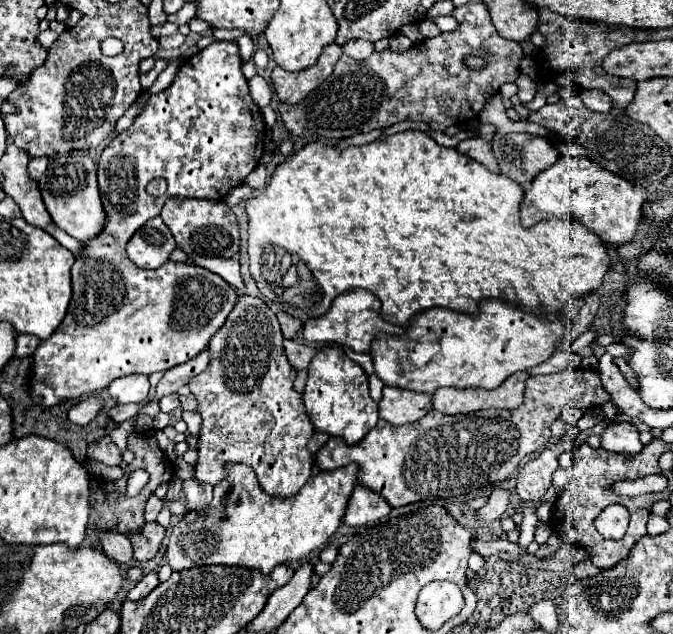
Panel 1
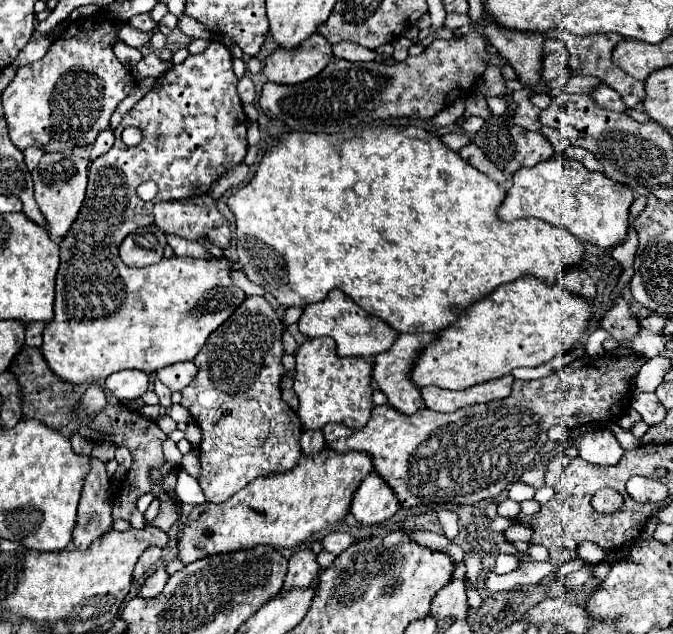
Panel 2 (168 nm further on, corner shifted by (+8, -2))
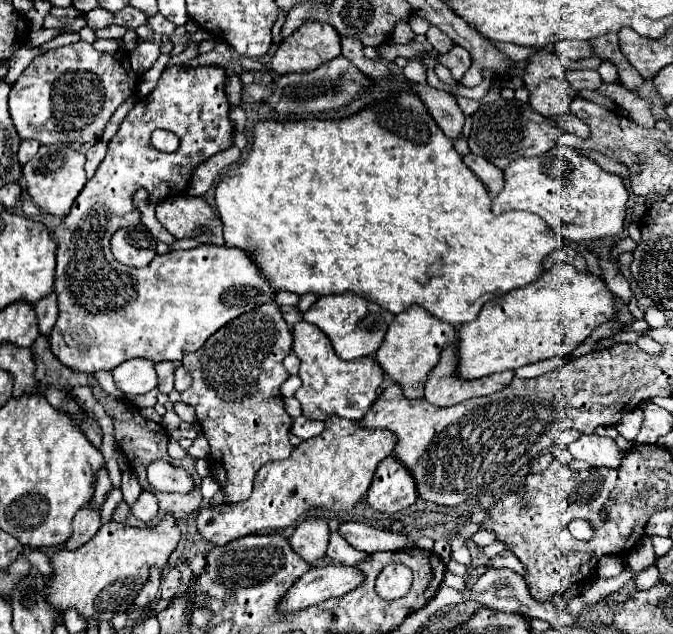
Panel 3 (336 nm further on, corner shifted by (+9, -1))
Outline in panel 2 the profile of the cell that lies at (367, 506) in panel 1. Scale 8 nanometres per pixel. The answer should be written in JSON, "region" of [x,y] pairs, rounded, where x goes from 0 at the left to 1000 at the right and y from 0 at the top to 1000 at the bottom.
{"region":[[[550,746],[526,778],[520,809],[541,828],[556,828],[579,819],[594,803],[582,771],[559,749]]]}

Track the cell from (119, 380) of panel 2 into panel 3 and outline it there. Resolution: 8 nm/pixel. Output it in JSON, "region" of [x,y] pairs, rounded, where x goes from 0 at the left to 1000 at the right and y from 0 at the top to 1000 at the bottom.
{"region":[[[198,565],[183,574],[177,574],[168,584],[171,609],[183,621],[218,621],[221,615],[233,612],[233,590],[230,590],[230,571],[215,565]]]}

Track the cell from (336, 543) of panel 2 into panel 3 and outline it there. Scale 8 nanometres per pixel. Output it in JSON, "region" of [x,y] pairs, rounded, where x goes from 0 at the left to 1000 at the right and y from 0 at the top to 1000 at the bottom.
{"region":[[[510,823],[504,830],[504,839],[527,868],[539,868],[548,874],[563,868],[599,868],[605,864],[605,858],[611,858],[611,852],[599,842],[551,833],[539,823]]]}

